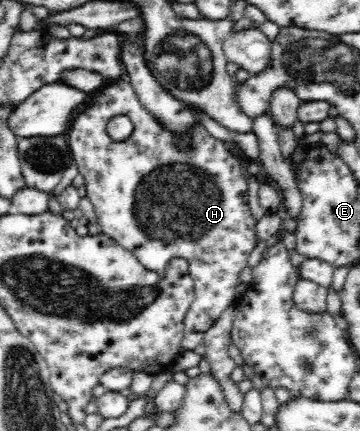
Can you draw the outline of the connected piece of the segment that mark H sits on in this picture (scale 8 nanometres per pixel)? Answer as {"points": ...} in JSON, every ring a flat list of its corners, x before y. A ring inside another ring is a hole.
{"points":[[127,77,111,83,90,106,79,111,66,138,73,161,84,177,87,197,94,205,99,230,130,250,147,270,161,272,174,258,186,260,196,293,183,323,190,332,208,330,238,298,236,286,241,283,240,272,248,266,250,253,258,243,257,221,248,207,248,182,240,158,229,152,227,144,210,135,201,124,187,131,185,138,191,144,188,149,182,151,182,147,176,147,180,139,166,131,140,104],[118,115,128,116,134,123,133,134,122,142,112,140,107,132,108,122]]}

